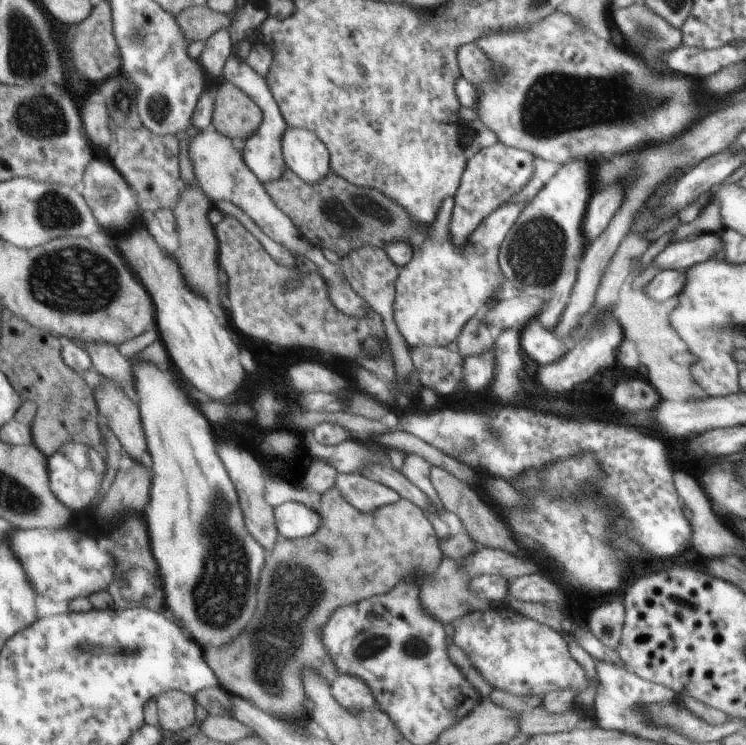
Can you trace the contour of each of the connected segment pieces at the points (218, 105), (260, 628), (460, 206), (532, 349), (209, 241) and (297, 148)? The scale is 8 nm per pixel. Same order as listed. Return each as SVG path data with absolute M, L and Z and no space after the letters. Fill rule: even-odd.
M228 81L217 86L213 124L231 138L245 141L257 134L264 122L264 110L241 88Z
M334 486L321 496L321 501L318 512L322 526L312 536L298 538L294 544L286 538L276 542L274 552L266 562L266 576L262 576L262 592L258 592L258 616L254 616L258 622L250 624L246 636L242 636L242 640L238 636L228 647L204 648L205 659L220 678L221 688L245 698L262 712L286 723L311 718L301 677L305 667L318 673L329 687L331 680L340 674L322 642L323 628L334 611L362 599L386 594L404 581L418 581L421 586L432 584L444 558L432 521L412 501L401 498L375 513L362 513L345 499L341 489Z
M500 142L491 147L482 147L470 160L455 197L449 228L454 242L462 247L469 242L469 236L481 226L480 222L492 214L498 206L503 206L514 198L534 174L534 155L531 152L511 147Z
M537 318L531 319L525 325L521 333L521 345L526 356L532 358L536 366L558 362L562 356L572 350L570 342L559 340L556 334L545 329Z
M198 184L186 185L182 189L182 198L172 209L178 228L180 247L174 252L178 264L181 265L187 284L199 295L209 296L210 292L218 290L220 282L218 272L220 267L217 261L217 238L214 226L208 221L208 213L214 207L212 200L205 195Z
M288 127L281 149L287 168L311 185L332 174L329 149L312 130Z

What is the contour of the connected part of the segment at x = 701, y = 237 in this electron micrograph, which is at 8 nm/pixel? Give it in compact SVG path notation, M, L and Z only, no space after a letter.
M721 232L700 233L694 240L682 240L665 247L654 259L661 270L686 271L695 264L715 257L725 248Z

